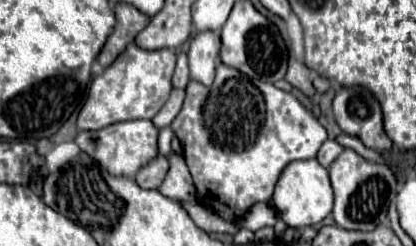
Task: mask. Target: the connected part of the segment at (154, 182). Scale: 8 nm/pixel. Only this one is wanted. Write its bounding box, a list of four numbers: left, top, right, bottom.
[135,155,169,189]

